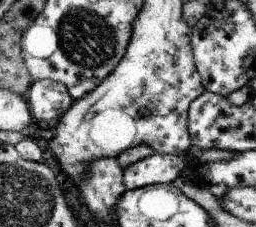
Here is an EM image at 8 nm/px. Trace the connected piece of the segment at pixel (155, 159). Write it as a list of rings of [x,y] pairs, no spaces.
[[[153,154],[124,169],[123,183],[129,191],[153,184],[171,184],[187,165],[179,155]]]

